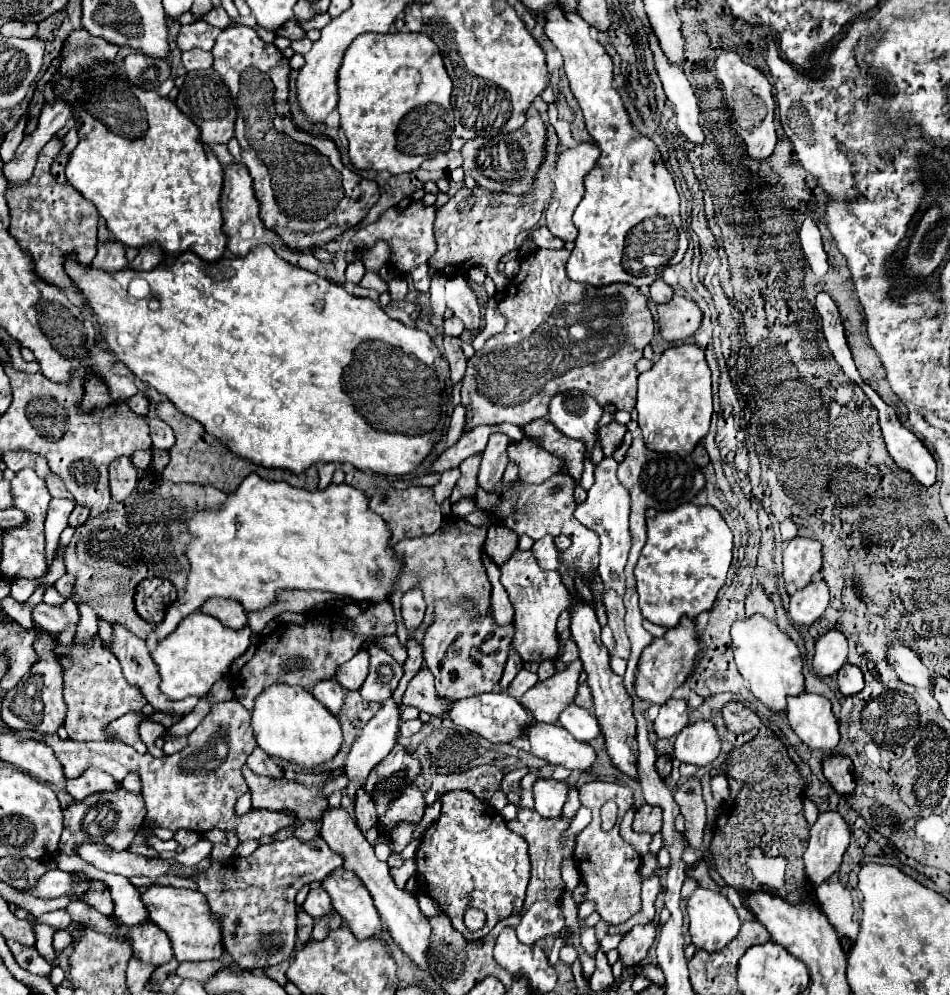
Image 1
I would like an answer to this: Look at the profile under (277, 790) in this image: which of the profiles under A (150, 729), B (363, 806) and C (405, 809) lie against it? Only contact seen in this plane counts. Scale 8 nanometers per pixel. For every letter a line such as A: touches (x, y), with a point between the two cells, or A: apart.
A: apart
B: apart
C: apart

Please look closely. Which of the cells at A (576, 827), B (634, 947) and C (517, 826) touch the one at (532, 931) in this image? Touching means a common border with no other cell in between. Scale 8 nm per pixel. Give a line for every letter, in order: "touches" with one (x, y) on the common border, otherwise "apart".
A: apart
B: apart
C: touches (541, 900)

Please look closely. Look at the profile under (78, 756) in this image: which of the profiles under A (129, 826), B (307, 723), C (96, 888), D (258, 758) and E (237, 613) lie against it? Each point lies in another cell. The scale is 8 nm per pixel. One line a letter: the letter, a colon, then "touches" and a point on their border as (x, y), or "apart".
A: touches (145, 806)
B: touches (252, 729)
C: apart
D: touches (250, 754)
E: apart

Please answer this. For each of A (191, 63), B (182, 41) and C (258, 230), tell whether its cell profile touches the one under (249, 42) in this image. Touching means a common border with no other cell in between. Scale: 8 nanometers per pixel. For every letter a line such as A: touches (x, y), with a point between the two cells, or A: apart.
A: touches (213, 58)
B: touches (216, 40)
C: touches (262, 218)

